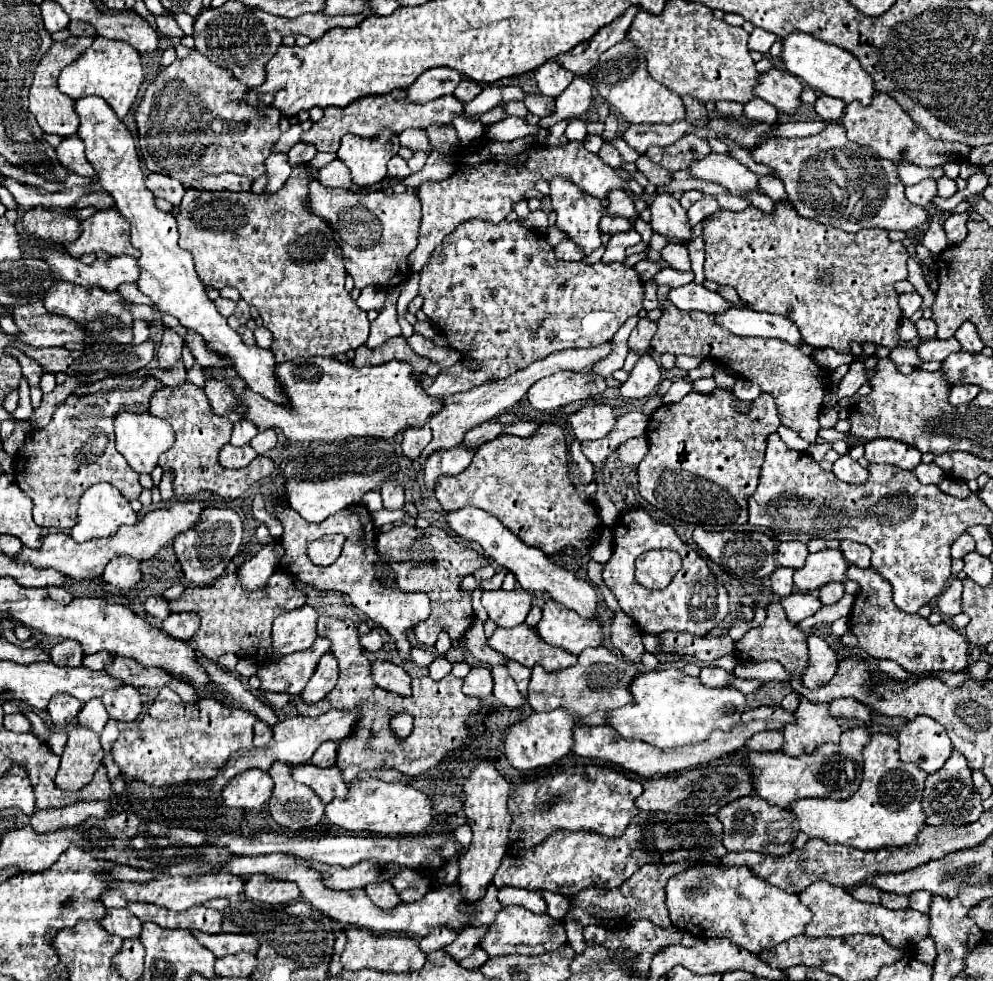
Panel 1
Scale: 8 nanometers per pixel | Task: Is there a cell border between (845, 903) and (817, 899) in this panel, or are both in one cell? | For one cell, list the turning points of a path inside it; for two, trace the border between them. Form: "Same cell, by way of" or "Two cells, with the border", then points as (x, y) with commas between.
Same cell, by way of (829, 907)

